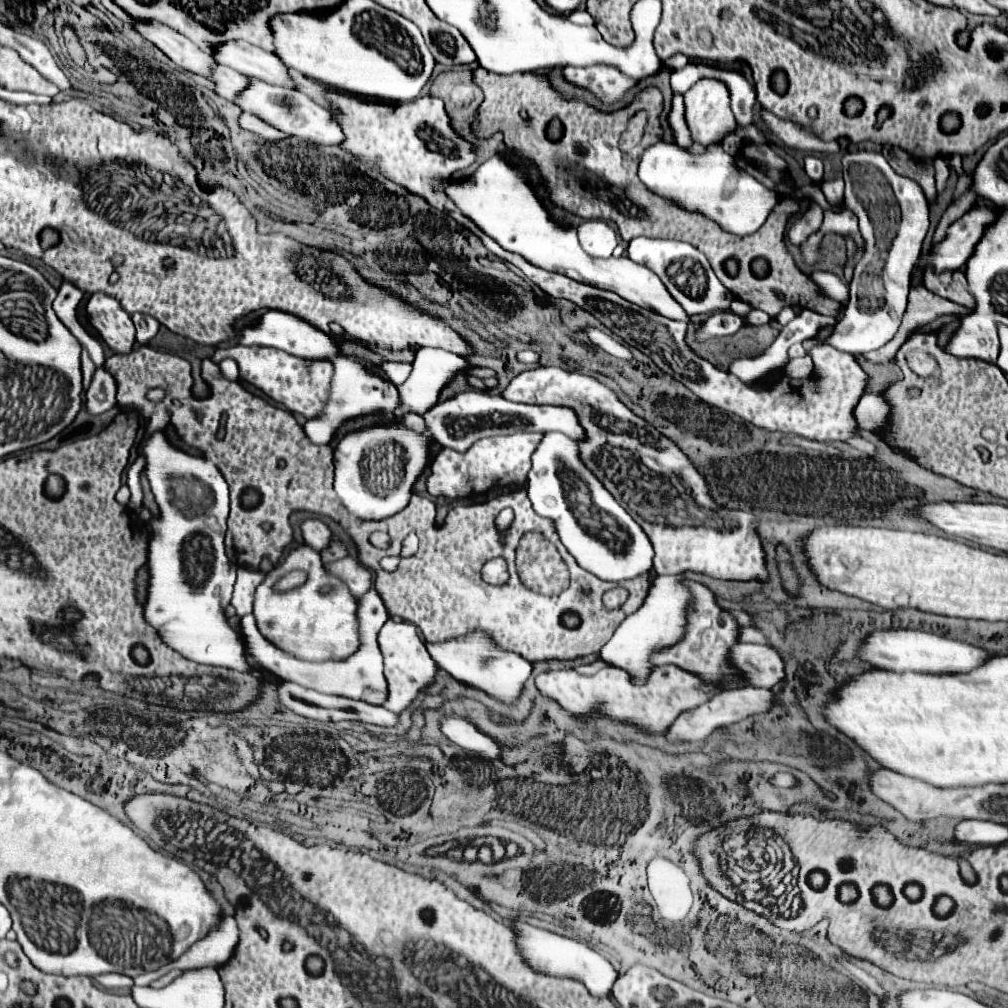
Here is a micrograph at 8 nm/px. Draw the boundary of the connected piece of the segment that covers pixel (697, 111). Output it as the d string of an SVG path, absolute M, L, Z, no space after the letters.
M703 78L697 82L689 94L685 94L685 108L685 118L697 144L709 146L709 142L721 142L723 136L737 126L729 108L727 86L719 80Z

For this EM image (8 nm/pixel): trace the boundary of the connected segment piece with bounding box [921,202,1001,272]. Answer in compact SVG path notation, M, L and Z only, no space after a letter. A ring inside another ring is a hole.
M981 202L973 204L969 212L965 212L957 222L951 224L947 238L937 246L935 252L925 256L921 268L927 268L931 264L935 272L961 270L975 252L975 246L983 238L985 228L997 220L999 212L999 206L987 206Z

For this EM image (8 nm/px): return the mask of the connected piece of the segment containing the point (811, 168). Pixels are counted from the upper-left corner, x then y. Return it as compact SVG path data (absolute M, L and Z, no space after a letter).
M809 155L804 159L804 170L813 182L821 182L823 178L823 162L814 155Z

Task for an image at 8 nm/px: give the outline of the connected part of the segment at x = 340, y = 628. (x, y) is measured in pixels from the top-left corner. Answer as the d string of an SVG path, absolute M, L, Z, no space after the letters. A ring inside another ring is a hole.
M307 544L289 550L289 554L271 572L267 572L265 580L257 586L255 592L253 616L257 618L257 628L269 642L299 660L345 660L361 646L357 600L351 596L343 580L325 572L319 552ZM291 570L305 570L309 574L307 582L301 588L283 594L275 592L273 584Z

